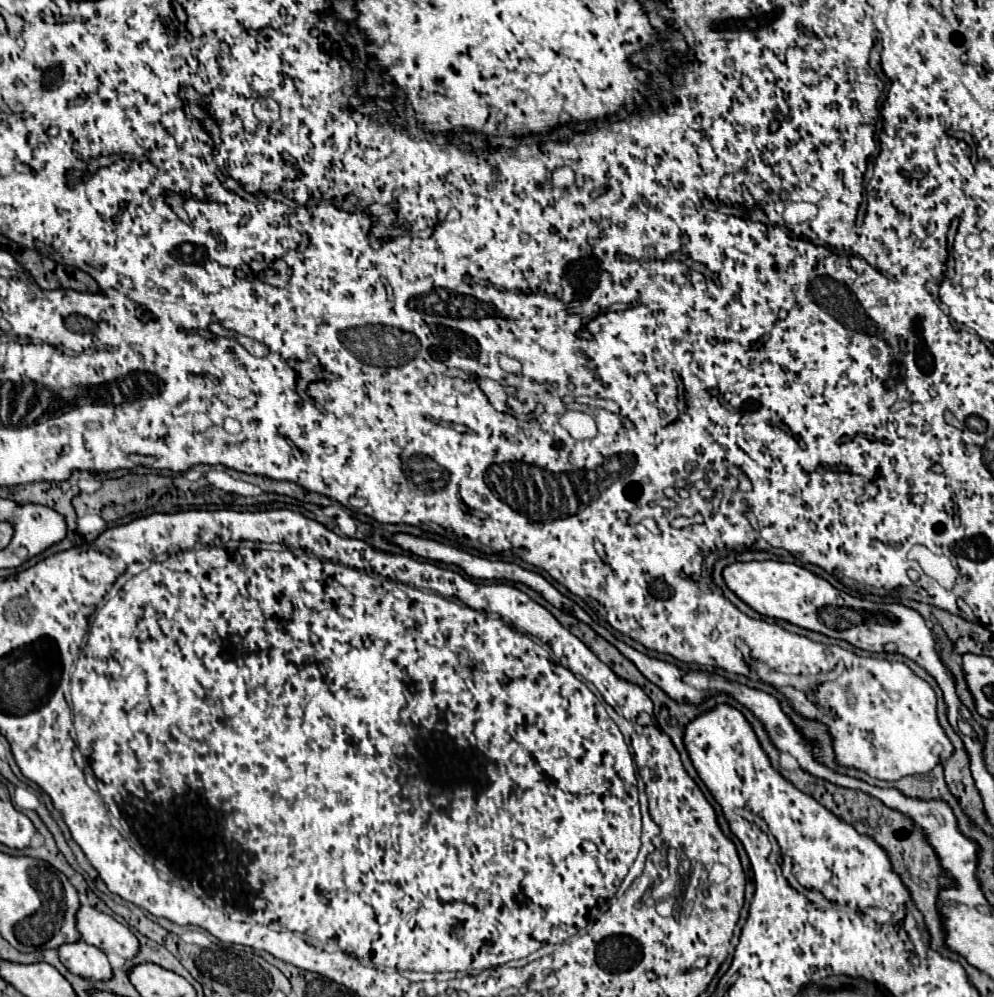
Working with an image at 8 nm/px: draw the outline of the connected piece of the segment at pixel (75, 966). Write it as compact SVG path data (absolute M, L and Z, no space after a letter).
M84 941L62 945L58 949L58 955L60 955L60 961L64 963L64 967L78 977L94 979L94 981L112 979L112 967L108 963L108 957L100 949L84 943Z

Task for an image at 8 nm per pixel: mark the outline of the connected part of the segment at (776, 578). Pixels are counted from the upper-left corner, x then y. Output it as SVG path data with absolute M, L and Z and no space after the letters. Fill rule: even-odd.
M750 561L750 563L734 563L724 569L724 581L726 585L754 611L766 615L784 619L792 625L798 625L802 629L818 631L834 639L844 639L850 645L870 651L870 653L882 653L884 643L894 643L896 651L912 661L916 661L920 667L924 667L942 687L944 701L948 705L948 719L954 731L960 733L962 721L968 721L976 727L976 721L972 721L972 715L968 709L960 709L960 699L956 693L954 675L948 671L948 667L942 663L940 649L936 647L936 637L932 629L926 625L924 617L900 603L870 603L858 597L848 595L846 591L840 591L832 587L826 579L810 573L808 569L794 565L794 563L782 563L782 561ZM866 609L878 609L880 613L892 613L896 617L896 623L856 623L854 615L866 611Z

